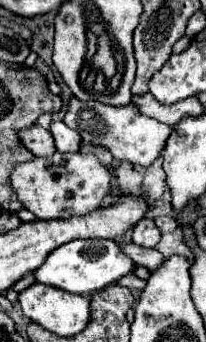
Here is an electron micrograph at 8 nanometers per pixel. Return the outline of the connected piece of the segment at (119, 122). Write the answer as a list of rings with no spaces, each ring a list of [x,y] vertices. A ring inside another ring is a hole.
[[[71,97],[63,123],[75,129],[81,135],[83,143],[105,147],[111,151],[113,159],[133,165],[151,165],[165,149],[167,137],[173,131],[173,127],[139,113],[139,109],[133,103],[125,107],[113,107],[95,101],[81,101],[77,97]]]

